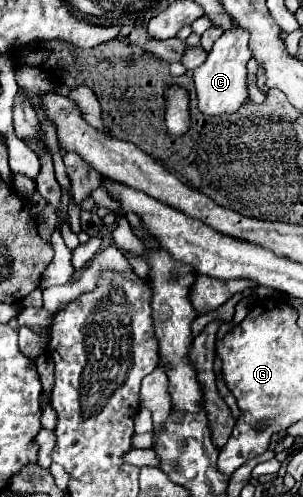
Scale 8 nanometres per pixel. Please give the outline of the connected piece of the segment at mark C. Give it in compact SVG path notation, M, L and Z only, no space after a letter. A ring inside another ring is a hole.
M233 25L213 43L207 61L193 71L201 113L223 115L237 111L243 105L243 101L249 97L245 77L247 77L247 61L251 57L253 53L249 49L249 31L243 29L241 25Z

